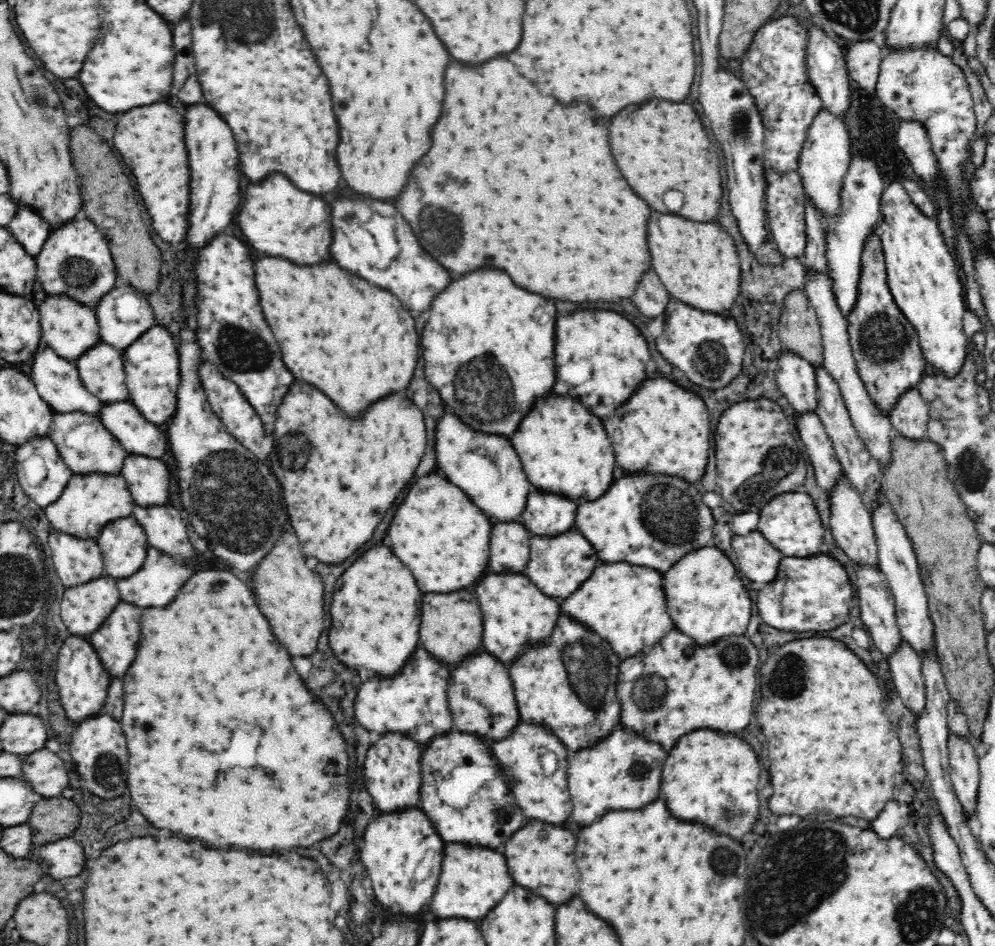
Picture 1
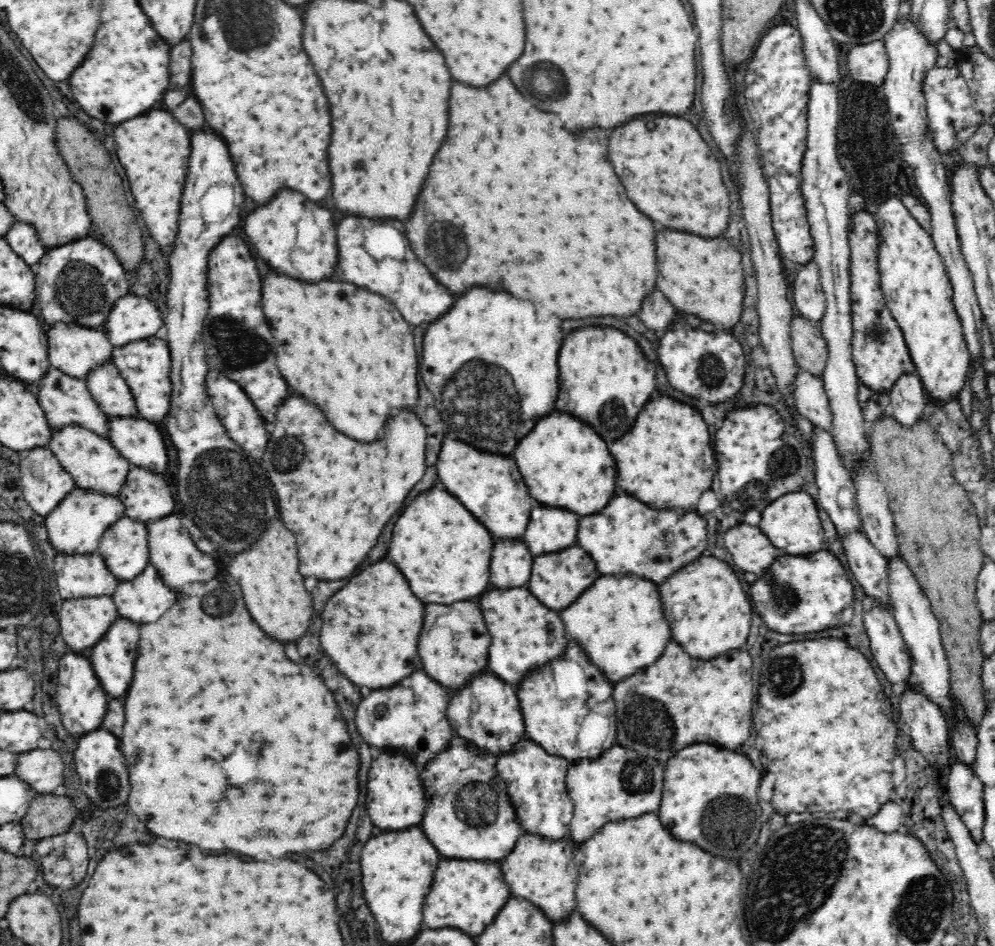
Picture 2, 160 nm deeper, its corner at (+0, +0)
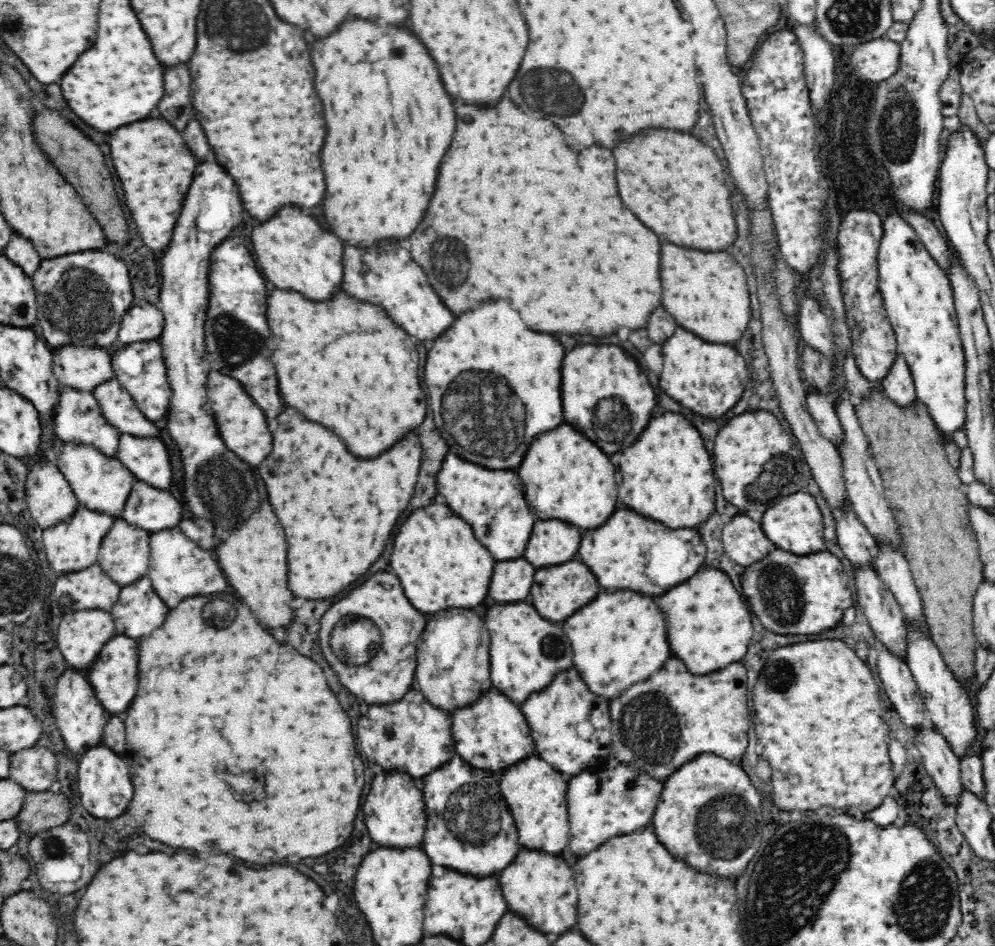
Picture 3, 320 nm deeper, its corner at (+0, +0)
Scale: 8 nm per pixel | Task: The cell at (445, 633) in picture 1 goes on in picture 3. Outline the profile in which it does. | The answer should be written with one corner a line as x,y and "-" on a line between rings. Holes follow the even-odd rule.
452,608
452,610
444,610
444,612
428,616
426,630
422,632
422,636
418,640
418,668
415,672
417,690
424,695
424,699
428,703
444,709
448,715
456,709
469,707
476,702
476,699
493,688
489,646
488,630
486,630
482,618
476,616
476,612
472,612
472,610

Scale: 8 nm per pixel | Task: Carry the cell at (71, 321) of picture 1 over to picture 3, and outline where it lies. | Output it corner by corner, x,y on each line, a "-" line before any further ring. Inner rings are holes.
68,345
52,351
53,373
61,389
93,393
99,384
115,378
111,363
112,350

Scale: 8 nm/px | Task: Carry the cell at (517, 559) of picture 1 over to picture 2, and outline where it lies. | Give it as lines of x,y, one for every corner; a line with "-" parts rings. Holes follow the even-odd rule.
522,540
502,544
504,546
496,546
496,550
492,552
490,584
502,590
526,587
535,556
530,553

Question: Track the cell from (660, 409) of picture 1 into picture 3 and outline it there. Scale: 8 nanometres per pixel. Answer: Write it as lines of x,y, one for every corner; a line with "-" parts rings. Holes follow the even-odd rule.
682,414
654,416
638,442
612,454
622,482
618,484
620,500
638,514
652,518
670,529
698,530
714,513
714,470
698,430

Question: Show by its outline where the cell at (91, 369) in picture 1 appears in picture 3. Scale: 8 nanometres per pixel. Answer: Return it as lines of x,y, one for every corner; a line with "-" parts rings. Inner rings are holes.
118,379
99,385
94,389
93,395
110,425
115,426
121,434
138,438
161,438
157,422
144,416
132,395
120,385

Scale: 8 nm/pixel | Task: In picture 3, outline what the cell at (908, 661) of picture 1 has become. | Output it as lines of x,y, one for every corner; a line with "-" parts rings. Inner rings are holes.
933,726
922,727
914,738
915,748
923,758
925,769
940,791
942,799
953,810
964,790
960,759
954,755
946,739
936,732

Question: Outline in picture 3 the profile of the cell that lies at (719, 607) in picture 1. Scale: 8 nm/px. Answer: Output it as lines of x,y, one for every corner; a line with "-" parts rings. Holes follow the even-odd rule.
702,568
684,584
656,598
668,624
668,642
672,652
696,676
710,675
732,662
740,662
752,638
752,618
742,596
736,592
724,571

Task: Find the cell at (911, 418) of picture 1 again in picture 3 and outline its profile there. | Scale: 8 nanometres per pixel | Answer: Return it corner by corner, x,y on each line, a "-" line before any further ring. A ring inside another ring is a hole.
902,353
896,354
888,374
882,378
880,385
886,396
900,406
910,406
912,402
917,401
912,373

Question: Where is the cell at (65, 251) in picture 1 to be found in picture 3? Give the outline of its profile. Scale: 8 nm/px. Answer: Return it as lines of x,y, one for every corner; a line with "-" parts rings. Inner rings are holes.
87,250
76,254
60,255
43,260
40,268
31,276
38,303
38,328
40,335
50,344
51,350
68,345
76,347
118,348
120,322
126,310
135,302
132,278
126,264
106,250

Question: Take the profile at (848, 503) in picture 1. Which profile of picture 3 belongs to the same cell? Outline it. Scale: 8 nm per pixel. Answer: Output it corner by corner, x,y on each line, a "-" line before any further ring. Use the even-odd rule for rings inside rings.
875,567
856,569
854,572
856,572
856,586
858,586
859,608
862,610
862,613
864,613
864,617
868,619
870,629
874,635
876,635
876,640
878,640
881,646
886,647
890,653
901,658
901,660
907,664
908,629
906,629
904,615
902,615
902,610
897,599
892,595
892,591
880,581

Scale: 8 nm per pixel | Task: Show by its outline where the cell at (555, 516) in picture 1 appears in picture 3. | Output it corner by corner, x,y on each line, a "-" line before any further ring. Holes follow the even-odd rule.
536,520
523,558
536,569
561,565
579,554
582,535
582,530
560,520

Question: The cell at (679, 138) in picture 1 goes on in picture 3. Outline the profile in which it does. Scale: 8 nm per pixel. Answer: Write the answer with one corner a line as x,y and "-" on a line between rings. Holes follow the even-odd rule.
651,130
620,143
614,149
614,158
618,166
618,188
624,204
662,240
704,252
720,252
736,240
736,221
730,208
732,190
724,184
724,171
719,158
690,134

